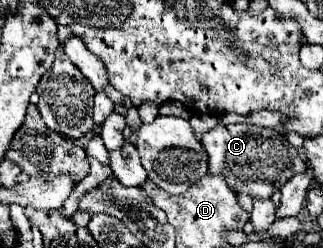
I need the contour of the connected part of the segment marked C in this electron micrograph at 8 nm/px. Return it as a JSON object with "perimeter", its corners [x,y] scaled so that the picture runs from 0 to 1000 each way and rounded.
{"perimeter":[[[681,500],[625,556],[632,605],[650,637],[650,702],[687,702],[724,774],[774,782],[780,798],[836,798],[885,726],[947,685],[929,613],[898,589],[885,548],[842,516],[799,516],[780,500]]]}

